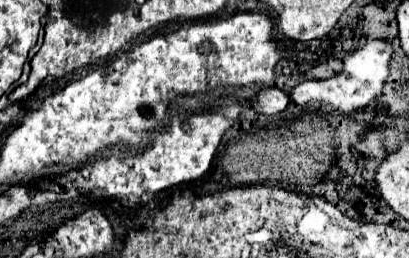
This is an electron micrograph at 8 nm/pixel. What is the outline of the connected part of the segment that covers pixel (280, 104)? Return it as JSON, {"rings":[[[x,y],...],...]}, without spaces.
{"rings":[[[271,87],[259,93],[257,101],[253,101],[253,107],[263,115],[275,115],[275,113],[281,113],[287,107],[287,103],[289,103],[289,97],[277,87]]]}

